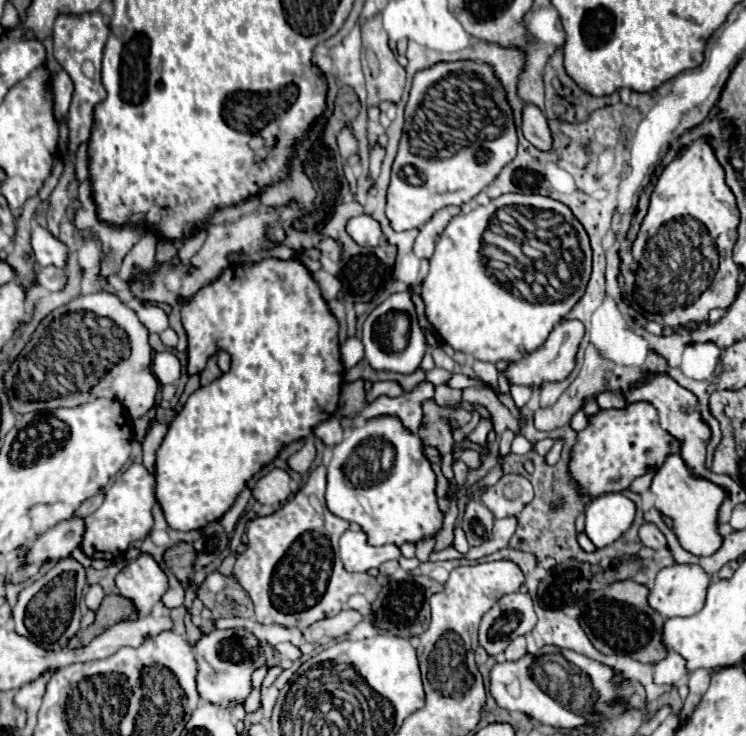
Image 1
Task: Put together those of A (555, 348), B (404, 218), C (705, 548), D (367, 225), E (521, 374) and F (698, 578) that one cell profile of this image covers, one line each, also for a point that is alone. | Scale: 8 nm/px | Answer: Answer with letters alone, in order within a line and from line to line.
A E
B
C
D
F

